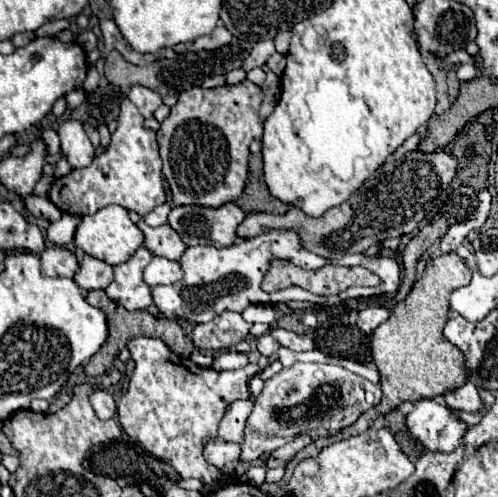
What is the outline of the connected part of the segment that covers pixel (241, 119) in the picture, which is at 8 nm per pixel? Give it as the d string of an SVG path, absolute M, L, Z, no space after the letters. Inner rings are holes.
M250 80L218 88L196 86L178 96L170 116L160 122L156 132L160 158L164 160L162 172L170 186L174 204L200 204L218 208L240 198L248 176L248 146L256 134L262 132L262 100L262 90ZM224 138L230 158L224 158Z

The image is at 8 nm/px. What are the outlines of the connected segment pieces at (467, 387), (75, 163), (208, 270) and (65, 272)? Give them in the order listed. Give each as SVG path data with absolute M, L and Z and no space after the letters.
M466 382L464 386L448 392L446 396L446 404L454 410L464 410L464 412L476 412L482 408L482 400L478 394L478 388L472 382Z
M78 120L62 122L58 128L58 136L60 136L62 152L68 158L72 168L90 166L90 162L94 160L94 146L90 144L90 140Z
M268 230L248 240L236 240L230 248L220 250L210 246L194 246L188 248L180 258L180 264L184 268L182 280L168 286L152 288L154 304L166 318L180 318L192 324L204 324L226 310L242 312L250 304L272 304L272 294L266 294L260 288L260 282L274 252L290 252L290 262L300 268L312 270L330 264L326 258L304 250L300 246L300 236L292 230Z
M46 248L40 254L40 262L44 276L74 278L74 272L78 272L78 260L74 252L66 248Z

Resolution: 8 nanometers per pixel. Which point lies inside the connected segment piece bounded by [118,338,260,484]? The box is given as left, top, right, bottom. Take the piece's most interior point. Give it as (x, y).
(168, 423)

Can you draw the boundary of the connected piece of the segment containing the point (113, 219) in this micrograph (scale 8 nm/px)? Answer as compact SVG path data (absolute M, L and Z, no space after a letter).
M106 206L106 208L100 208L96 214L82 216L74 234L76 248L80 248L84 254L94 256L110 266L126 262L142 246L142 242L144 242L144 234L130 220L128 210L122 206Z

